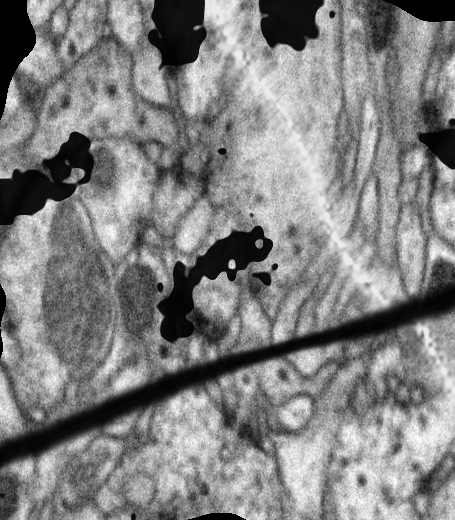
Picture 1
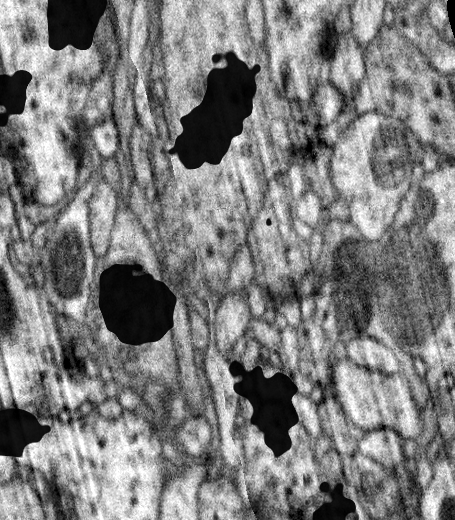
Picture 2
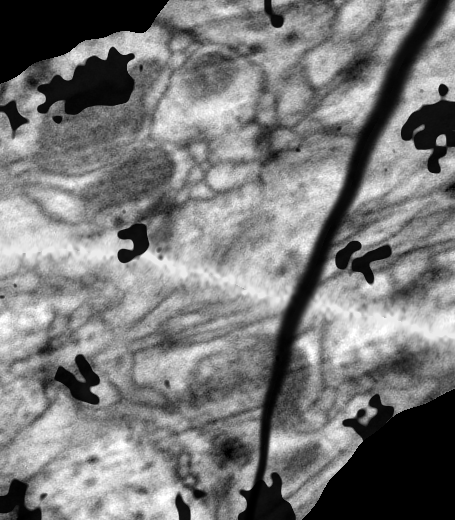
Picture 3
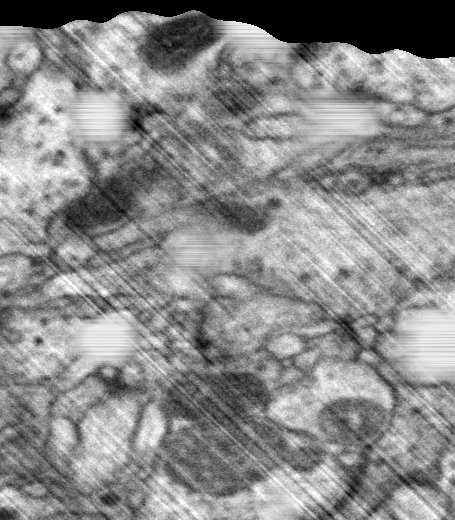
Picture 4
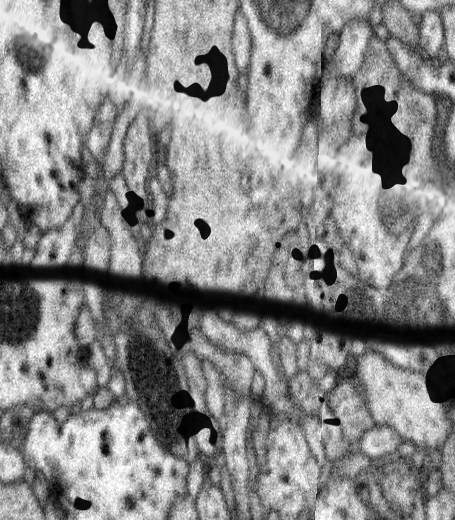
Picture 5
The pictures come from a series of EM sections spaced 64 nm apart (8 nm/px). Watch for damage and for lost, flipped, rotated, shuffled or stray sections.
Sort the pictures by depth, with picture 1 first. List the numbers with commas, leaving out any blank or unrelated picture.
1, 3, 2, 4, 5

